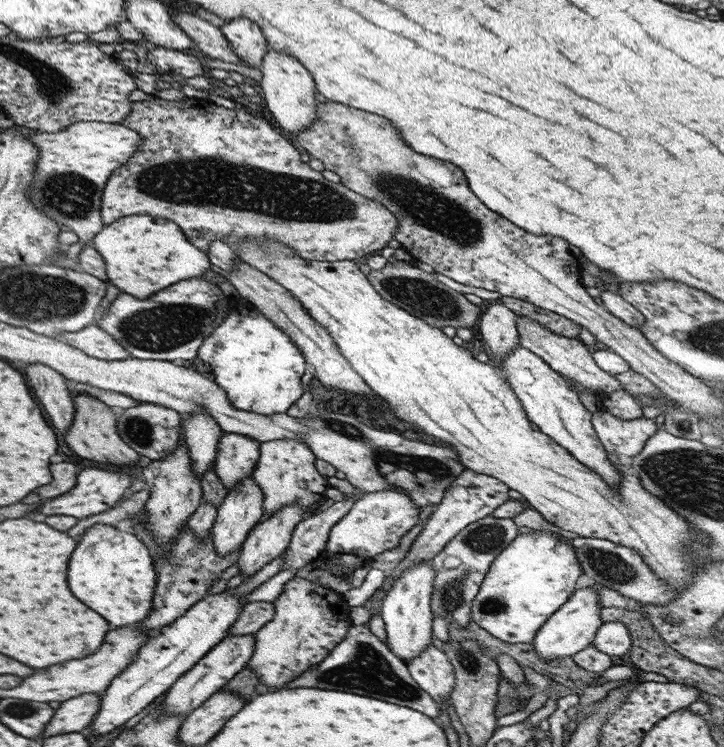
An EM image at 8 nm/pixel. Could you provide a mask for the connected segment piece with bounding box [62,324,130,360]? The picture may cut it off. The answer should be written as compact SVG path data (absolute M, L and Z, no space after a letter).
M93 325L77 332L63 332L62 340L73 348L99 360L125 360L129 353L109 333Z

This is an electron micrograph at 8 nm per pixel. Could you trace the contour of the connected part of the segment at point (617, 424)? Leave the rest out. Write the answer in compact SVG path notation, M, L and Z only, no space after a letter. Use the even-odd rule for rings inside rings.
M602 411L594 412L589 423L606 453L622 454L628 457L641 452L647 438L657 431L652 419L641 416L625 422Z

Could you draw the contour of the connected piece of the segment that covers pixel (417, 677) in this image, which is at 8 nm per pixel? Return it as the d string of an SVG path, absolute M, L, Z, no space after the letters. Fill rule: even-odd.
M432 644L417 658L413 658L413 660L409 660L409 662L403 663L407 664L407 671L409 671L409 676L417 683L417 686L424 690L439 704L439 713L437 713L437 717L433 718L433 720L437 723L437 726L440 726L443 729L443 726L449 726L449 714L445 711L445 698L449 697L451 694L451 690L453 690L453 684L455 684L455 673L453 673L453 666L451 663L447 661L447 657L443 654L443 652L434 648Z

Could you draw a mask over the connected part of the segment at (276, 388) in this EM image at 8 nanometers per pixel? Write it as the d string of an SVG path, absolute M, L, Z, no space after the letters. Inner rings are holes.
M246 303L227 304L222 322L199 344L195 365L211 372L209 377L223 389L235 410L261 416L283 414L305 392L301 388L304 360L297 346L259 310Z

